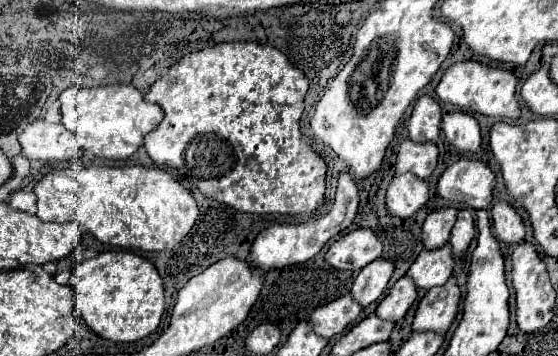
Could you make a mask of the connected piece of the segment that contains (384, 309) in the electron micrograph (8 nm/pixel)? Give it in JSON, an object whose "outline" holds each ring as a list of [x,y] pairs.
{"outline":[[[401,277],[389,291],[389,295],[377,305],[375,313],[377,317],[385,319],[385,321],[391,321],[391,323],[397,323],[405,317],[407,309],[411,307],[411,303],[415,301],[417,297],[417,291],[415,291],[415,285],[411,283],[411,279],[407,277]]]}

